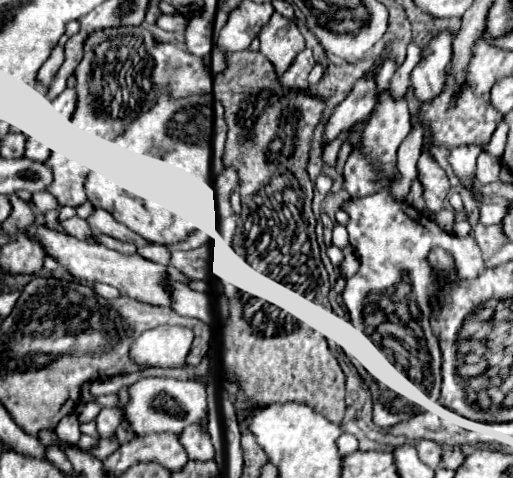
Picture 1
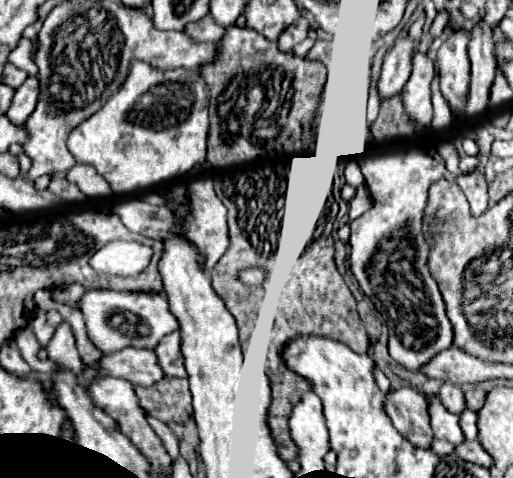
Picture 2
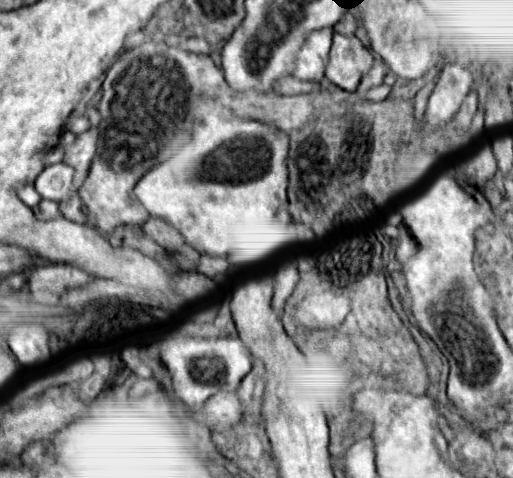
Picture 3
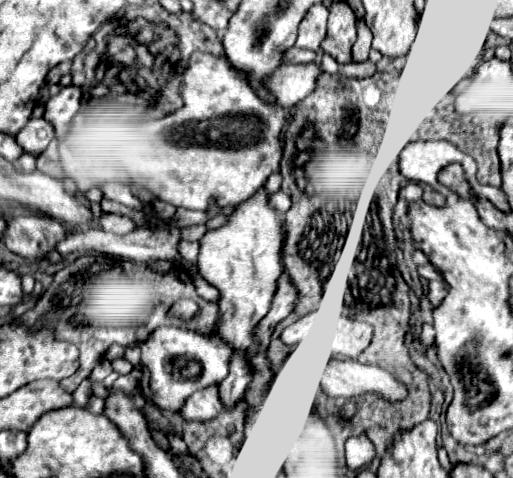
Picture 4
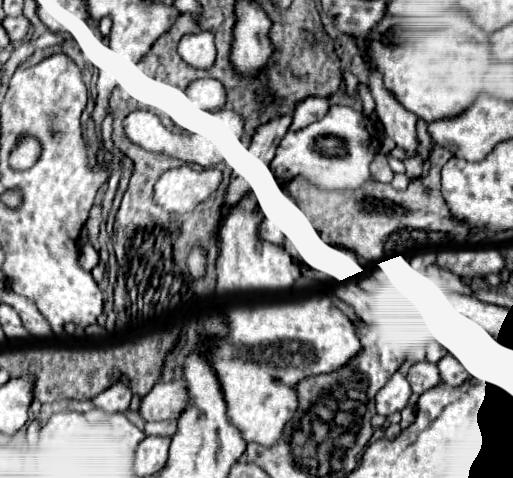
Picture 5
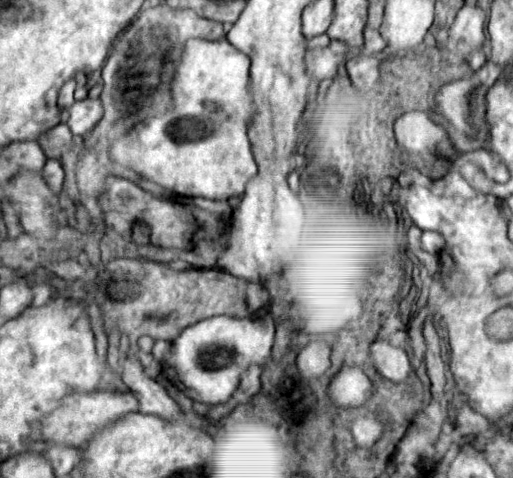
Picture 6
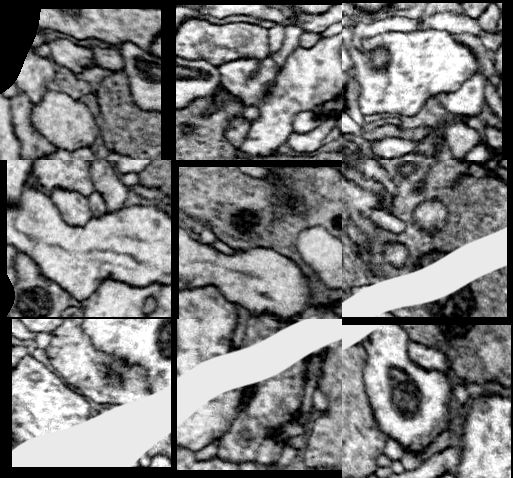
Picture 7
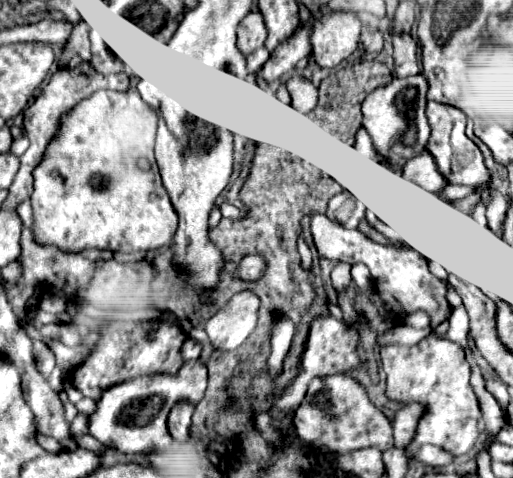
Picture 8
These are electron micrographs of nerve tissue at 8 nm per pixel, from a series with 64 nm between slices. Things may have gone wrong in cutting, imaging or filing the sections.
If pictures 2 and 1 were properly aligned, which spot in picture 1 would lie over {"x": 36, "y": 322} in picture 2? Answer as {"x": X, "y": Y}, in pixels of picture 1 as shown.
{"x": 81, "y": 412}

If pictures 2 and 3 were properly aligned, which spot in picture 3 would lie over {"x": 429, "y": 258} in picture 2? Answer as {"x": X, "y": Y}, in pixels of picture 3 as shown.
{"x": 486, "y": 297}

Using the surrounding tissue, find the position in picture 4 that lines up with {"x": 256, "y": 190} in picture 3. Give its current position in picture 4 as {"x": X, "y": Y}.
{"x": 248, "y": 158}

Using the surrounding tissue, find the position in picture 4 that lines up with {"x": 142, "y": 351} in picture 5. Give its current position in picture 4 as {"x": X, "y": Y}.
{"x": 329, "y": 124}

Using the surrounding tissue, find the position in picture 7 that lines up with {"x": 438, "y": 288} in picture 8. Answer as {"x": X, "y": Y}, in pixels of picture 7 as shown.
{"x": 328, "y": 43}

